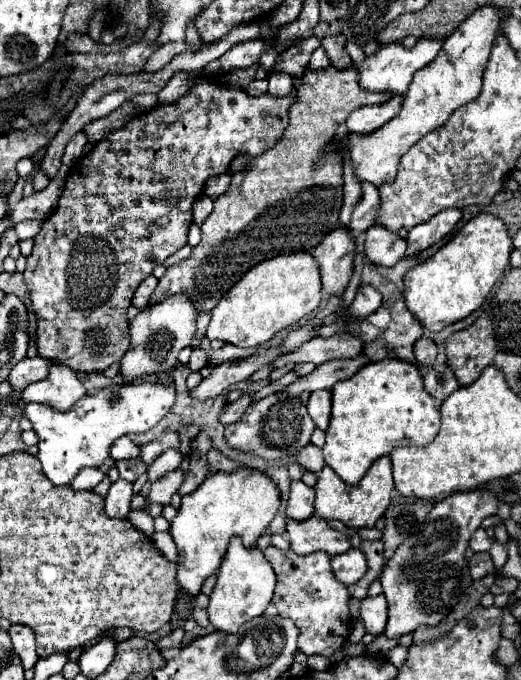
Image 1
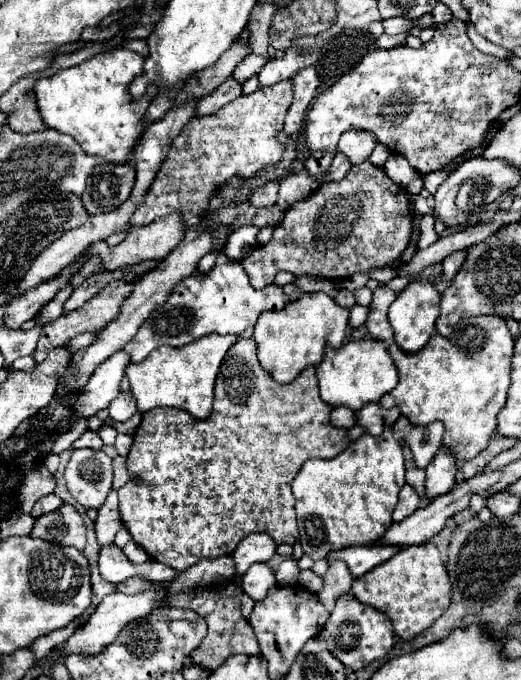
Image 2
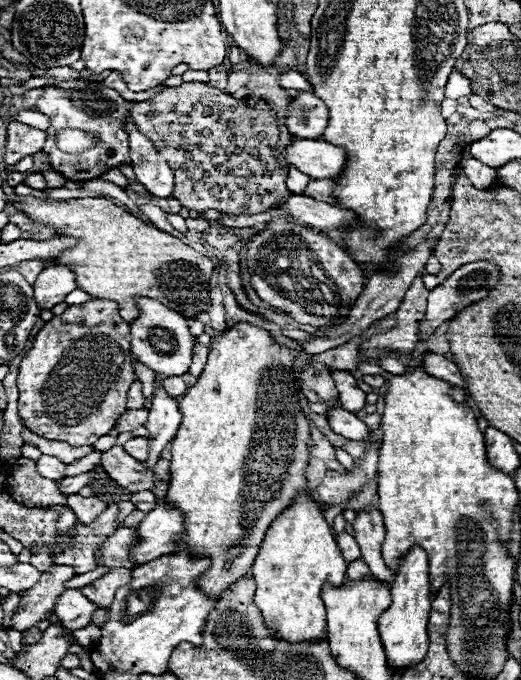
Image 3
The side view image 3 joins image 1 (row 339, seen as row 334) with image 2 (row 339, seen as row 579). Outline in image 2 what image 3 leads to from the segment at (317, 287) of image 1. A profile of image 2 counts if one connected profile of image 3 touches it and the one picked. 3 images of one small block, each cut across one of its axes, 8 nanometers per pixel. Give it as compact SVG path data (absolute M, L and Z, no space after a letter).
M210 334L202 340L186 344L182 348L160 346L142 362L134 362L126 368L130 380L130 392L138 400L138 412L144 414L158 406L176 406L190 412L196 418L208 418L214 402L214 382L220 370L220 364L232 344L238 342L238 336Z

